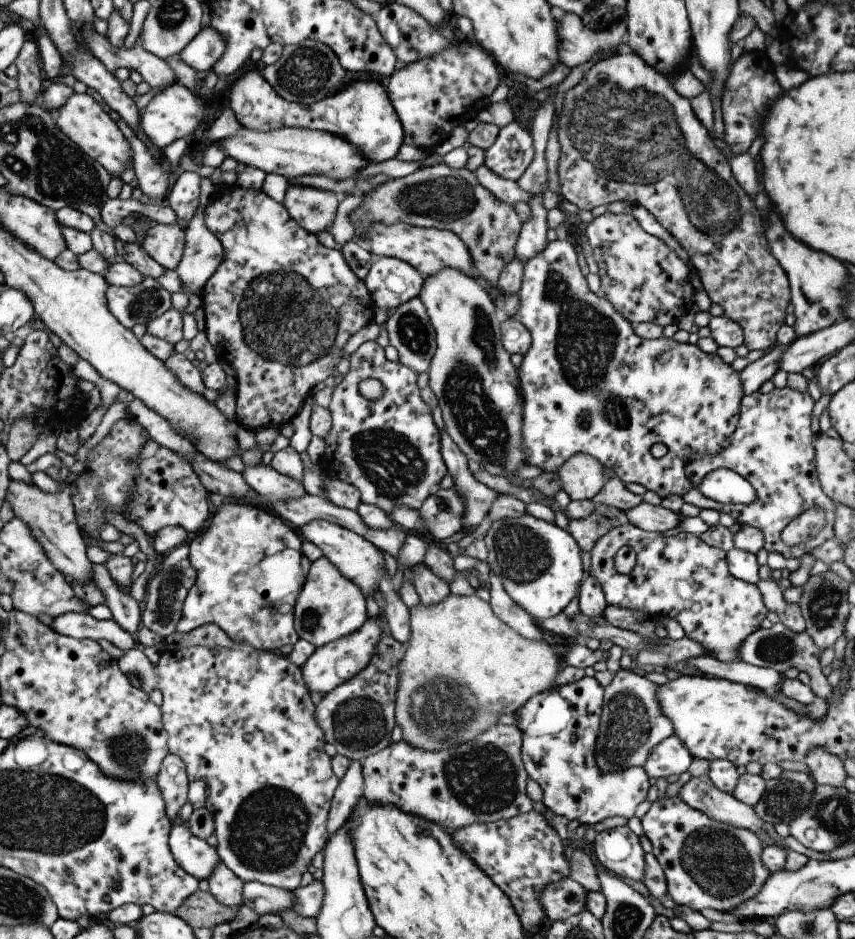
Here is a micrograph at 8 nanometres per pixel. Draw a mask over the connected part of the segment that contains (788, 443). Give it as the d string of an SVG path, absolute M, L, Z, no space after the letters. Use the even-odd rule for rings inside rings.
M789 387L783 389L773 389L767 394L760 391L753 392L749 395L744 395L741 400L739 423L734 431L732 437L732 444L725 448L717 455L707 457L700 457L697 455L692 461L685 465L684 472L687 477L693 482L696 487L701 485L703 478L712 471L716 470L730 470L738 473L742 478L745 478L752 484L756 490L756 498L754 502L749 502L747 505L742 503L724 504L705 497L700 489L690 490L689 493L684 494L683 499L685 502L694 504L698 508L714 508L722 512L727 512L734 518L735 522L740 524L749 524L755 526L757 529L762 530L764 533L765 543L763 548L767 552L778 552L784 558L801 558L804 554L810 553L810 550L818 548L826 540L834 538L835 532L833 529L835 523L835 510L837 504L835 499L831 499L821 487L817 466L815 463L815 445L812 443L812 408L814 408L815 401L807 394L794 391ZM812 507L824 508L827 512L827 523L822 532L817 534L816 538L810 539L805 543L788 546L784 544L781 537L781 532L796 518L800 516L805 510Z

